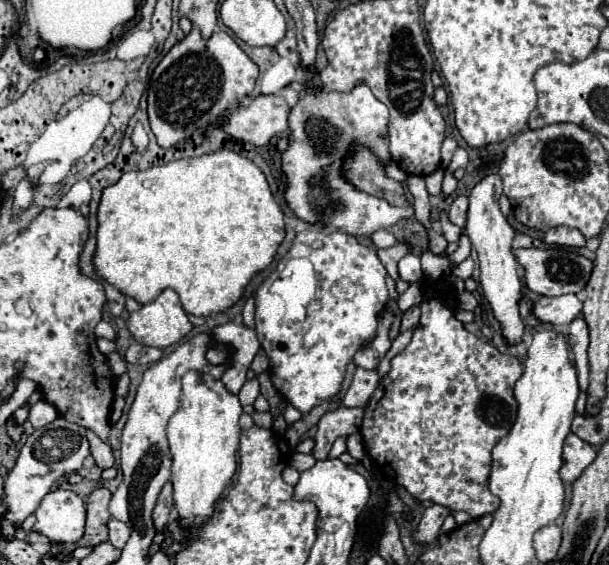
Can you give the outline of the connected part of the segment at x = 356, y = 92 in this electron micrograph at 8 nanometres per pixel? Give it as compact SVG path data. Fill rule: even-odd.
M360 83L350 93L332 93L324 89L310 89L302 95L290 111L290 147L282 153L282 171L288 177L286 201L288 207L306 223L324 221L330 227L346 229L350 235L368 237L378 229L388 229L400 219L412 217L412 207L392 207L384 199L356 191L340 175L342 157L352 143L368 147L378 159L390 161L386 123L388 107L380 103L368 87Z

